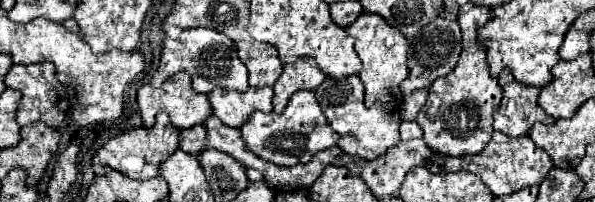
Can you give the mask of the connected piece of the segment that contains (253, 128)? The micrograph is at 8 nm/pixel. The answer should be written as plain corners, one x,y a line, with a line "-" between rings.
298,91
292,95
288,101
288,107
278,115
278,113
254,113
252,119
240,129
242,139
246,141
246,147
254,151
258,157
292,167
298,163
306,163
314,153
328,149
336,145
338,133
328,125
314,91

